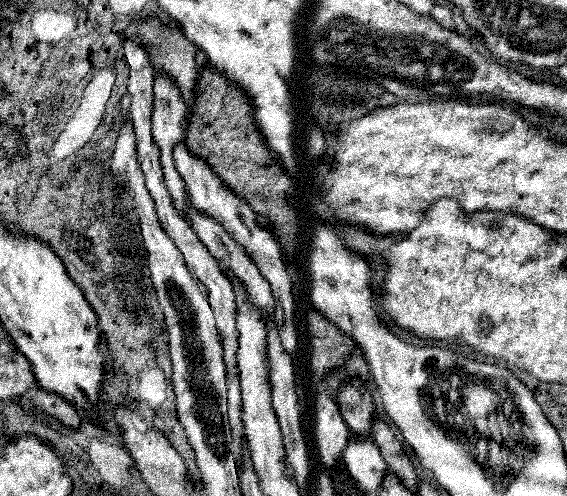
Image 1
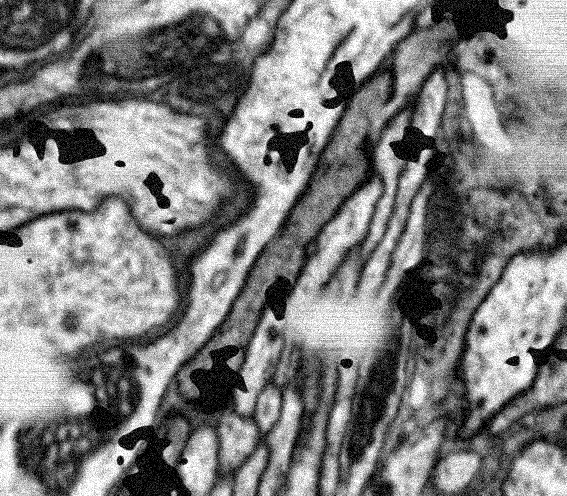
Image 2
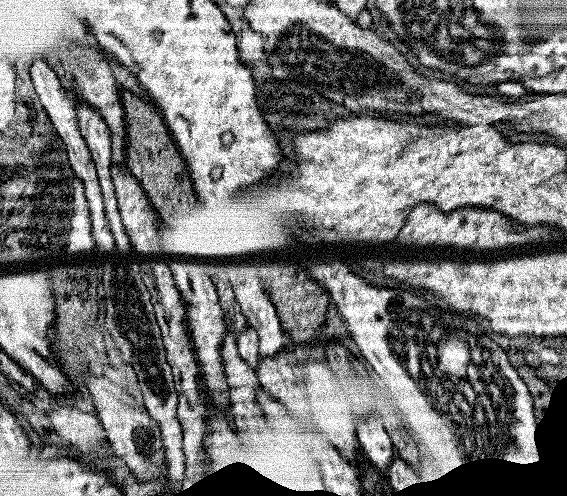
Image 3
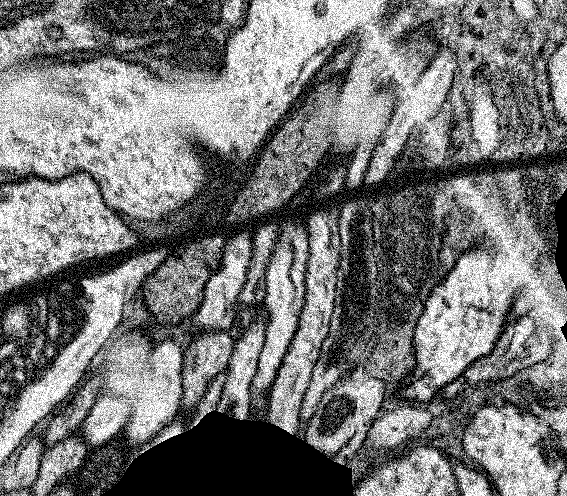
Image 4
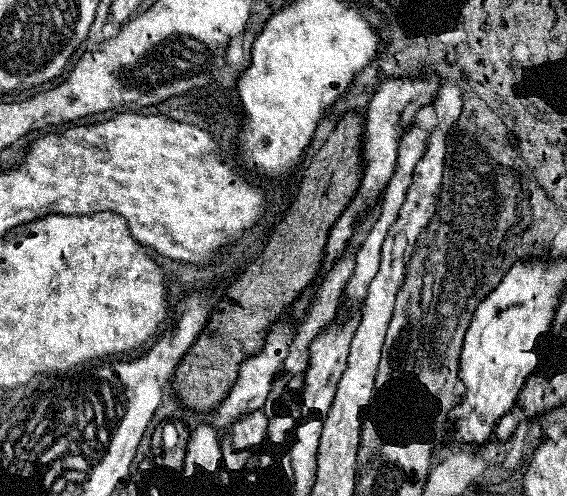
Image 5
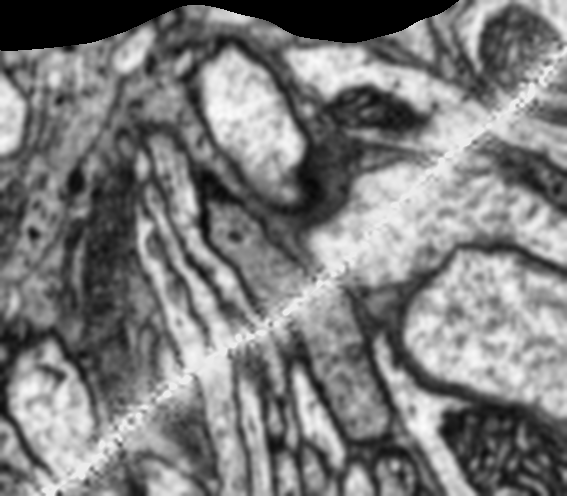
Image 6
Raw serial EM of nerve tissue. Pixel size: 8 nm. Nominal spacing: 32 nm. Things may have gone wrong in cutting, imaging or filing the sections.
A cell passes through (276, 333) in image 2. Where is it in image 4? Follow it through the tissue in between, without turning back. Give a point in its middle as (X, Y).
(216, 313)

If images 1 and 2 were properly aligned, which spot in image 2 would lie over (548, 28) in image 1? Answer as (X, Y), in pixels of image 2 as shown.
(7, 25)

